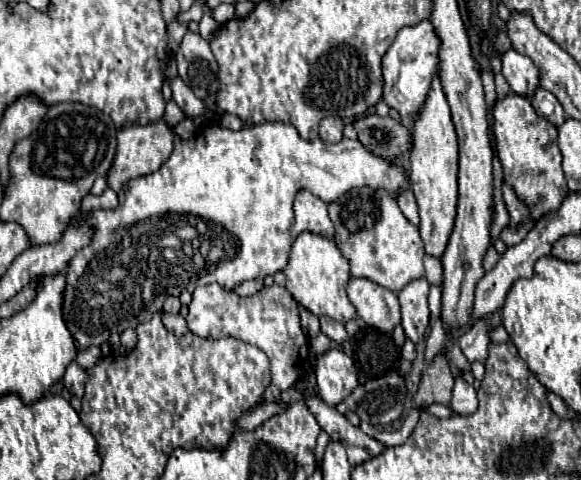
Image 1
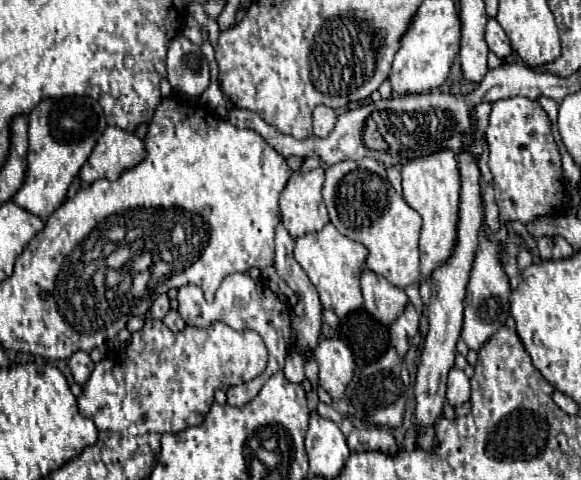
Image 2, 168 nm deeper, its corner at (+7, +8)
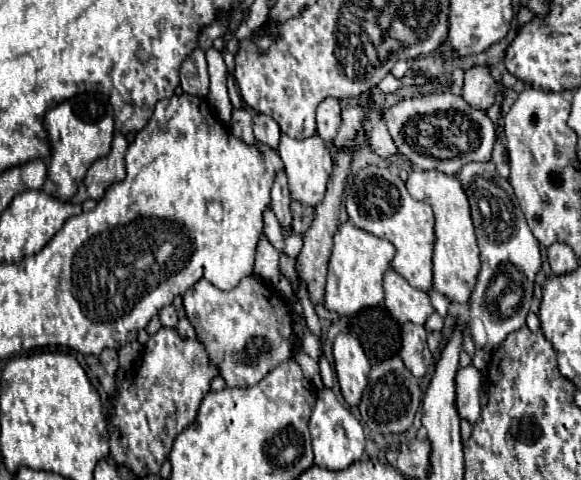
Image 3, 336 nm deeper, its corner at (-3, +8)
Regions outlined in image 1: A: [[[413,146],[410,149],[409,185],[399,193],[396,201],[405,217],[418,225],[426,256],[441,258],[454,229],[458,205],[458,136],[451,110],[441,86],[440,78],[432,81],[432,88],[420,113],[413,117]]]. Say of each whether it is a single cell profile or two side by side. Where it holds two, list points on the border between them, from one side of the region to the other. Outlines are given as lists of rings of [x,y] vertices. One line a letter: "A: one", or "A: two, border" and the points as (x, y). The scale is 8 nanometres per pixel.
A: two, border (409, 185), (418, 209), (418, 224)

